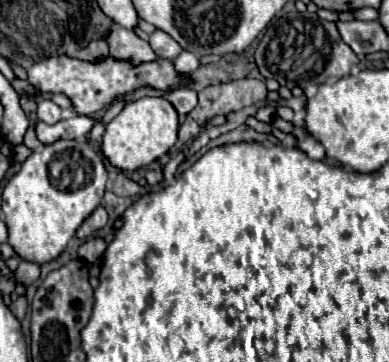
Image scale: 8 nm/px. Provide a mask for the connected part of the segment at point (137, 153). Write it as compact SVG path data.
M143 97L139 101L127 103L123 111L105 127L101 151L105 159L119 171L135 171L139 167L151 165L155 159L165 155L177 141L177 111L163 97Z

